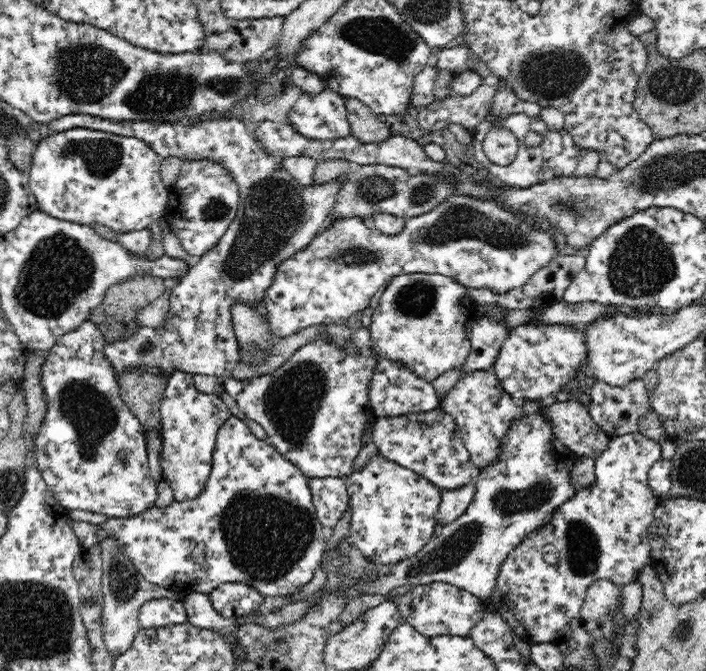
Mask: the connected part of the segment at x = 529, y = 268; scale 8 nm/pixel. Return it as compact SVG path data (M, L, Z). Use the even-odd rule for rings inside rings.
M454 194L435 209L407 218L404 230L396 236L379 232L357 216L328 220L304 250L279 264L272 287L265 295L264 307L268 311L271 333L281 339L315 325L342 324L354 312L364 310L378 289L400 274L442 274L464 287L488 288L504 294L524 286L558 255L548 232L534 229L496 201Z

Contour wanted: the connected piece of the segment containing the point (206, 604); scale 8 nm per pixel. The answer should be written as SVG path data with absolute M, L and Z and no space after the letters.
M190 593L185 595L182 601L188 615L188 622L194 626L223 634L233 649L238 627L235 619L224 618L218 614L207 594Z

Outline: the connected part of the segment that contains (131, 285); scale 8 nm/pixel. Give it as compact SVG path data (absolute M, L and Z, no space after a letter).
M134 276L130 280L122 281L122 284L110 286L106 292L102 307L97 307L90 312L89 320L104 334L106 344L128 340L140 328L137 312L148 306L164 294L167 290L164 279L154 276Z

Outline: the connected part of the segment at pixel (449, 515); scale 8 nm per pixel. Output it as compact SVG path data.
M474 483L466 484L456 490L443 491L435 519L439 526L454 522L467 508L474 498Z

